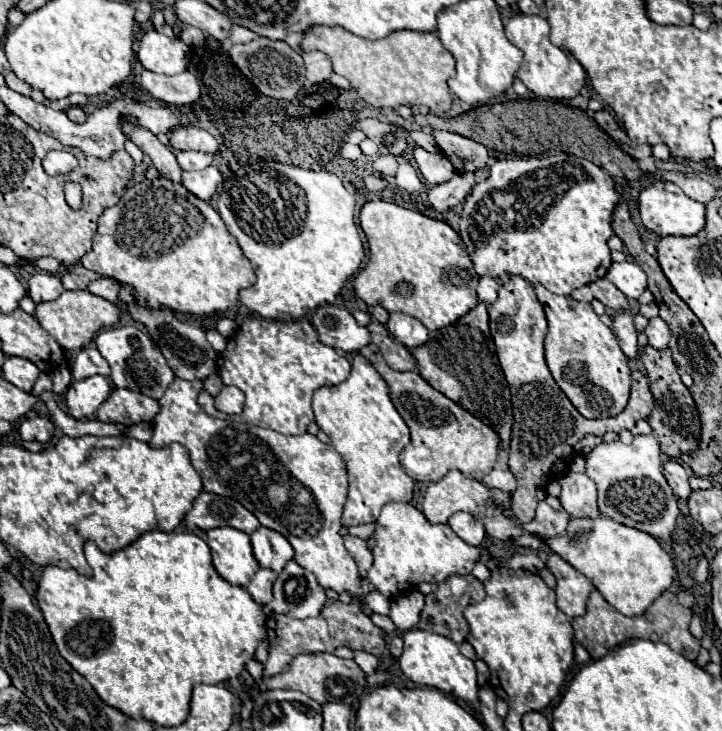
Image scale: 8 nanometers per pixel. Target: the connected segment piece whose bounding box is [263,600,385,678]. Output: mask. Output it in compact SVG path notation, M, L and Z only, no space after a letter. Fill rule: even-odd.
M353 600L351 604L331 602L327 604L317 618L298 620L283 614L271 614L267 617L265 626L268 634L269 660L265 662L263 676L271 678L285 672L291 658L299 654L317 654L317 652L335 652L335 648L345 646L351 650L365 650L369 654L381 656L385 650L383 632L371 622L369 616L361 612L361 600Z

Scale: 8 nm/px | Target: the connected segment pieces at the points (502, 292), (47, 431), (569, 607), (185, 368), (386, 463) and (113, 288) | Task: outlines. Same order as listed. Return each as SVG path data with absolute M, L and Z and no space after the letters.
M511 276L509 282L499 288L497 302L489 306L489 320L497 356L511 390L515 416L509 444L509 472L517 478L517 490L511 494L511 506L521 522L531 522L539 500L547 496L547 484L567 472L575 454L573 446L587 434L603 436L605 432L621 432L629 430L635 422L645 420L653 408L653 394L647 378L639 370L633 370L631 398L621 414L605 420L587 420L581 416L547 368L543 350L547 318L533 286L521 276Z
M29 416L19 426L21 440L35 440L35 442L43 442L43 444L53 438L53 432L55 432L53 422L49 418L41 418L41 416Z
M549 550L547 556L547 568L557 580L557 608L565 612L569 618L583 616L585 614L585 602L589 592L593 590L593 584L587 576L577 572L567 560L563 560L559 554Z
M131 304L129 306L129 314L133 316L133 320L141 322L147 328L149 336L155 340L155 344L163 352L169 368L173 370L173 374L177 378L183 378L183 380L205 380L207 376L211 376L217 370L217 352L207 342L203 328L195 328L195 326L179 322L169 308L147 310L147 308L139 308L137 304Z
M355 356L351 374L345 382L337 384L337 386L321 387L315 391L313 412L315 412L317 426L329 436L331 446L343 456L343 460L347 464L349 498L347 498L347 504L343 510L343 526L349 528L349 526L357 526L357 524L375 522L381 514L381 508L387 502L409 502L413 498L415 480L411 476L407 476L399 464L399 452L411 440L409 428L391 402L387 382L383 380L383 376L379 376L379 372L375 372L375 368L363 356Z
M97 278L97 280L89 282L87 290L91 294L95 294L95 296L101 296L101 298L117 304L119 302L119 288L121 286L115 280L111 280L111 278Z

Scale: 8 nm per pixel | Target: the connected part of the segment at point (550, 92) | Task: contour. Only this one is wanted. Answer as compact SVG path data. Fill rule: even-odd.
M517 14L505 26L505 34L509 42L513 42L523 52L523 64L517 76L533 94L541 98L553 98L553 100L571 100L581 92L581 88L585 86L587 72L571 52L565 52L555 44L551 44L549 22L543 16Z

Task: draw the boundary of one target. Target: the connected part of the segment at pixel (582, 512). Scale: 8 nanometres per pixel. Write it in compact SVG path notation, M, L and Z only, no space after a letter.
M569 472L561 480L561 506L569 518L599 518L597 506L597 488L587 474Z

